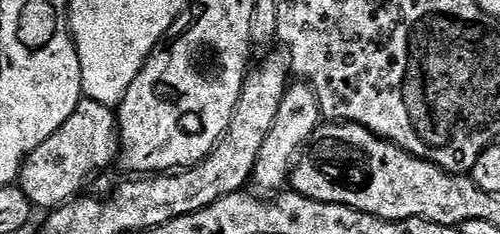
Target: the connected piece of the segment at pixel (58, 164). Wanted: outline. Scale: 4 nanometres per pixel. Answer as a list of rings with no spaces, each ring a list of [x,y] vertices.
[[[89,98],[79,100],[77,109],[29,157],[23,162],[23,168],[19,171],[17,185],[25,193],[25,197],[31,203],[32,208],[44,207],[44,212],[50,213],[63,203],[80,194],[79,191],[91,179],[94,171],[103,171],[111,162],[118,160],[121,155],[119,146],[119,125],[114,110]]]

